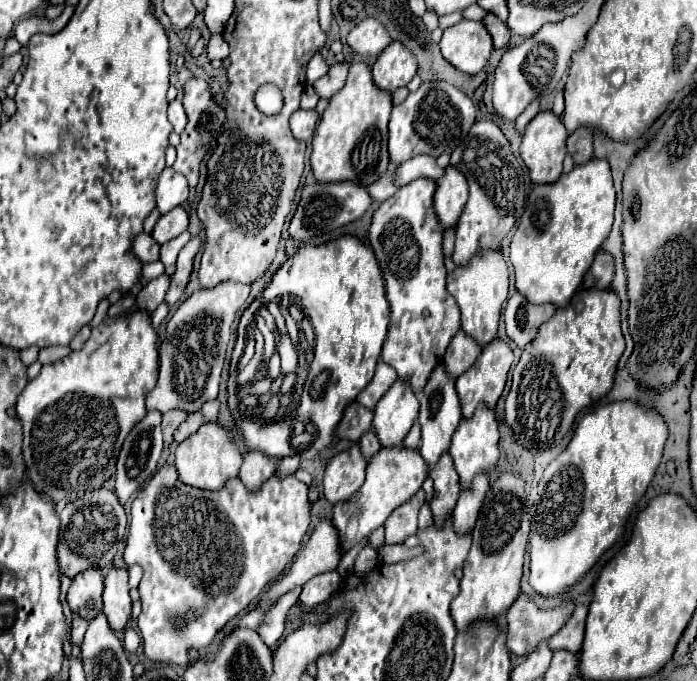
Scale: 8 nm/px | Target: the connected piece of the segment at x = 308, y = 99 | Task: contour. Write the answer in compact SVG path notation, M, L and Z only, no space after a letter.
M306 85L305 90L301 96L301 108L302 109L314 109L319 101L319 96L317 96L314 91L313 85Z

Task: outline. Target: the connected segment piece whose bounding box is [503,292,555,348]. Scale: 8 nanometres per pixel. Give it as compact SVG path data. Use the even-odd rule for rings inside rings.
M515 292L507 302L503 310L503 320L505 320L505 330L507 336L523 348L529 344L535 336L539 326L549 320L555 312L553 304L531 304L527 298L523 298L521 292Z

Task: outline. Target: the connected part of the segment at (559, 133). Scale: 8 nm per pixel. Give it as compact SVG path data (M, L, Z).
M551 110L539 112L525 128L521 158L535 184L551 184L561 176L567 130Z

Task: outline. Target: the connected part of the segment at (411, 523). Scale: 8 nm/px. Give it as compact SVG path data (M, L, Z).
M419 490L409 502L399 506L383 524L385 526L385 542L387 544L401 544L403 538L417 532L417 512L425 502L423 490Z

